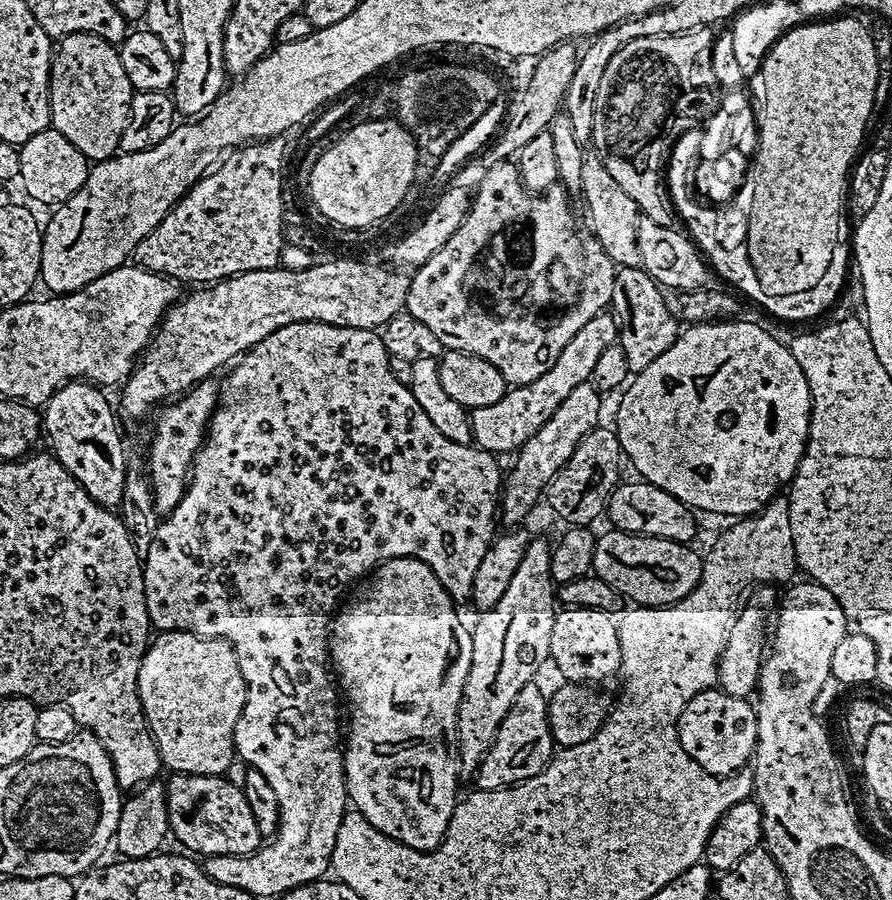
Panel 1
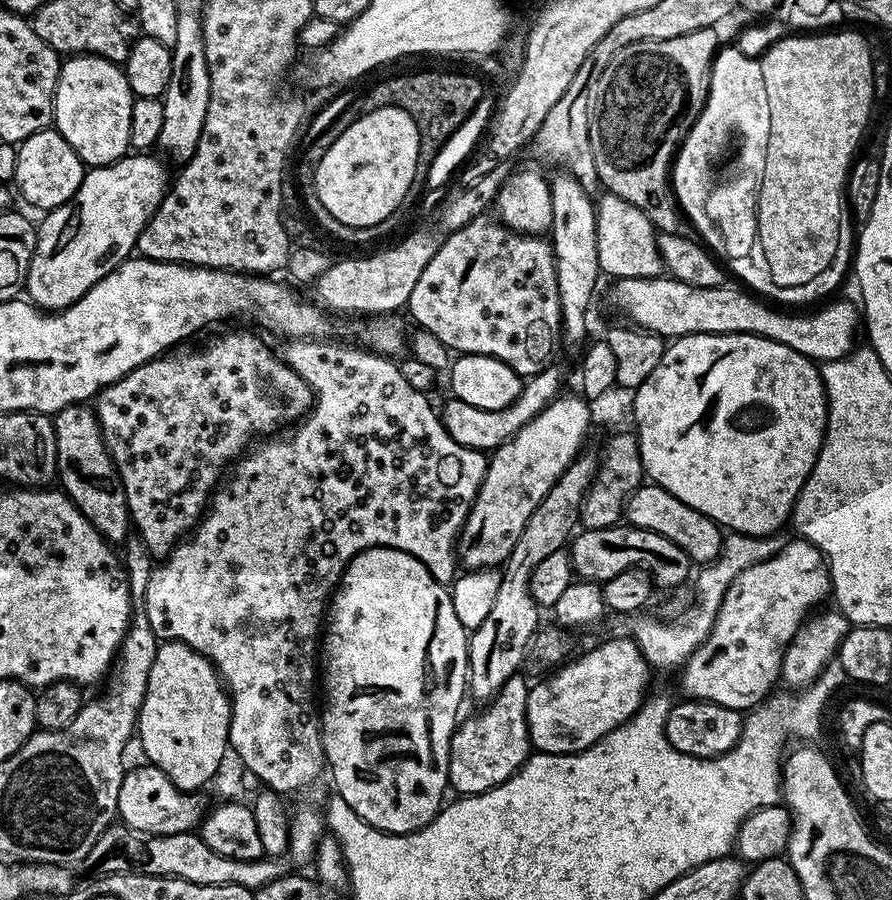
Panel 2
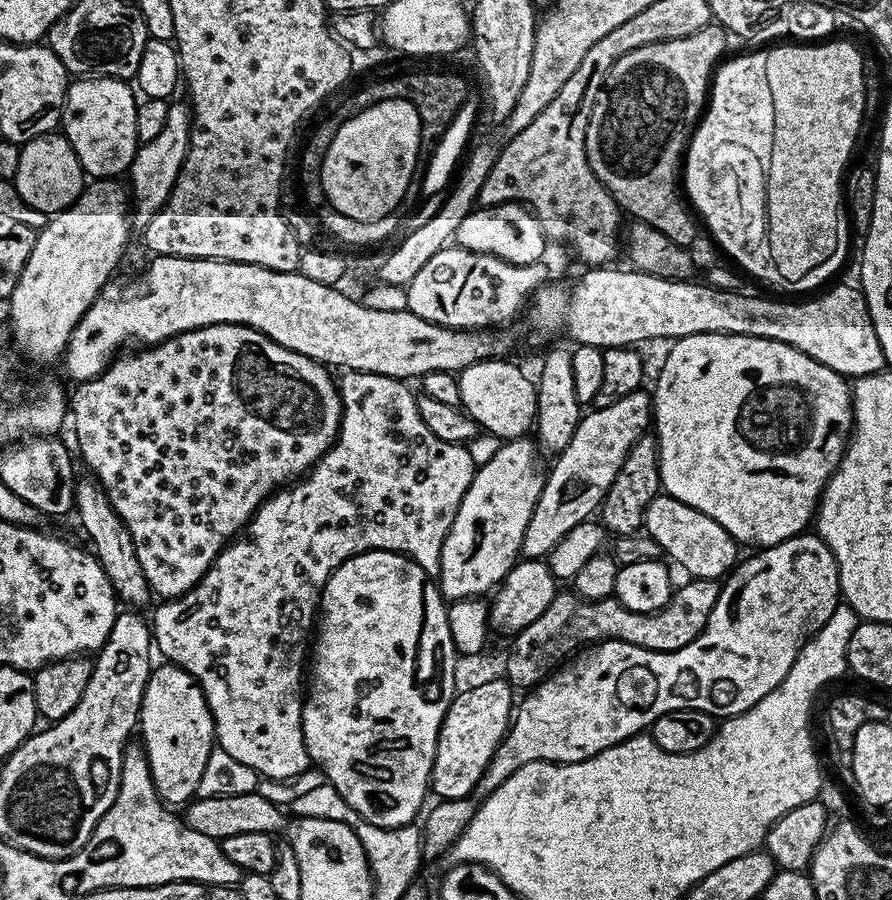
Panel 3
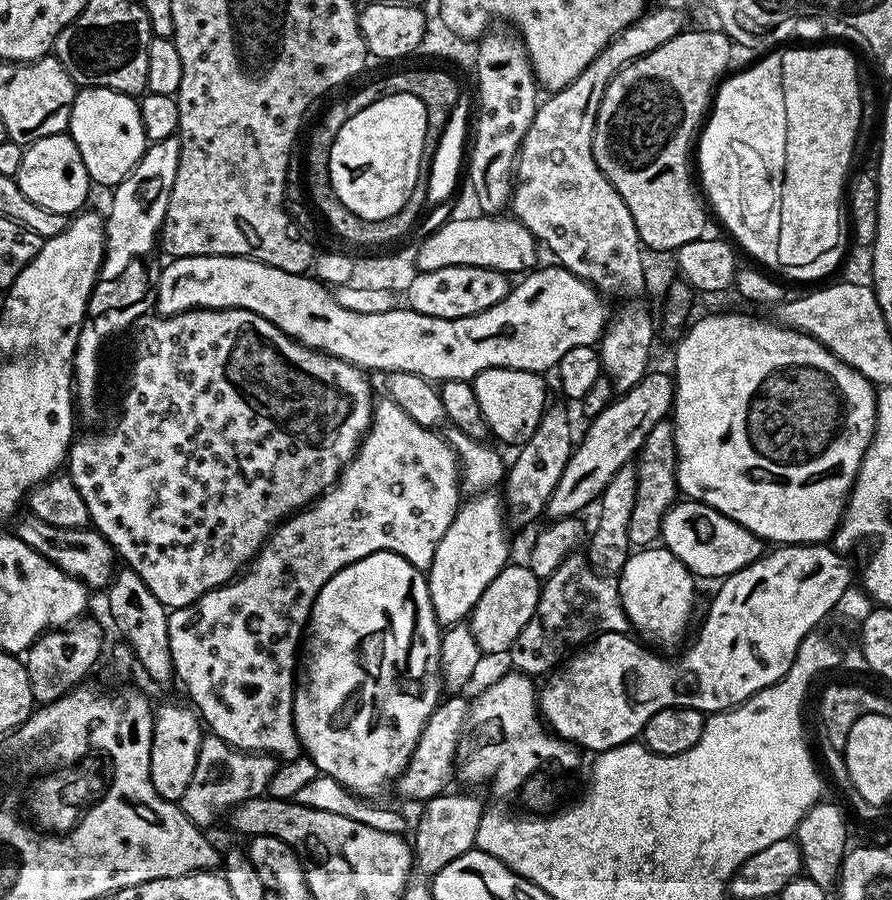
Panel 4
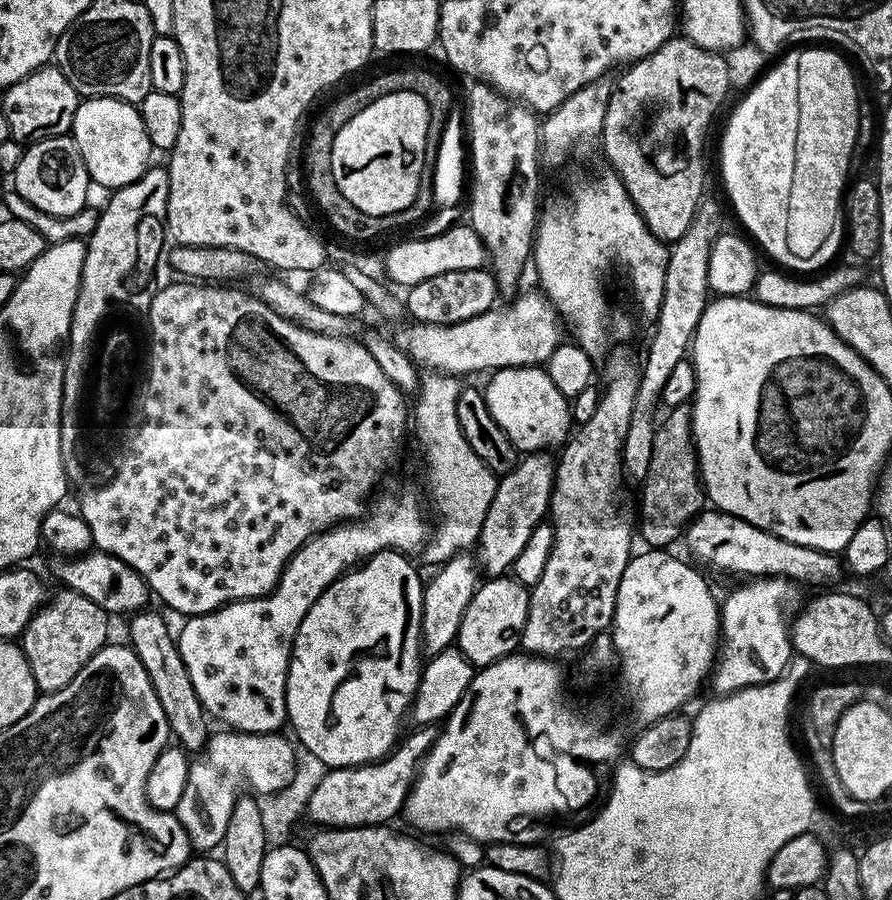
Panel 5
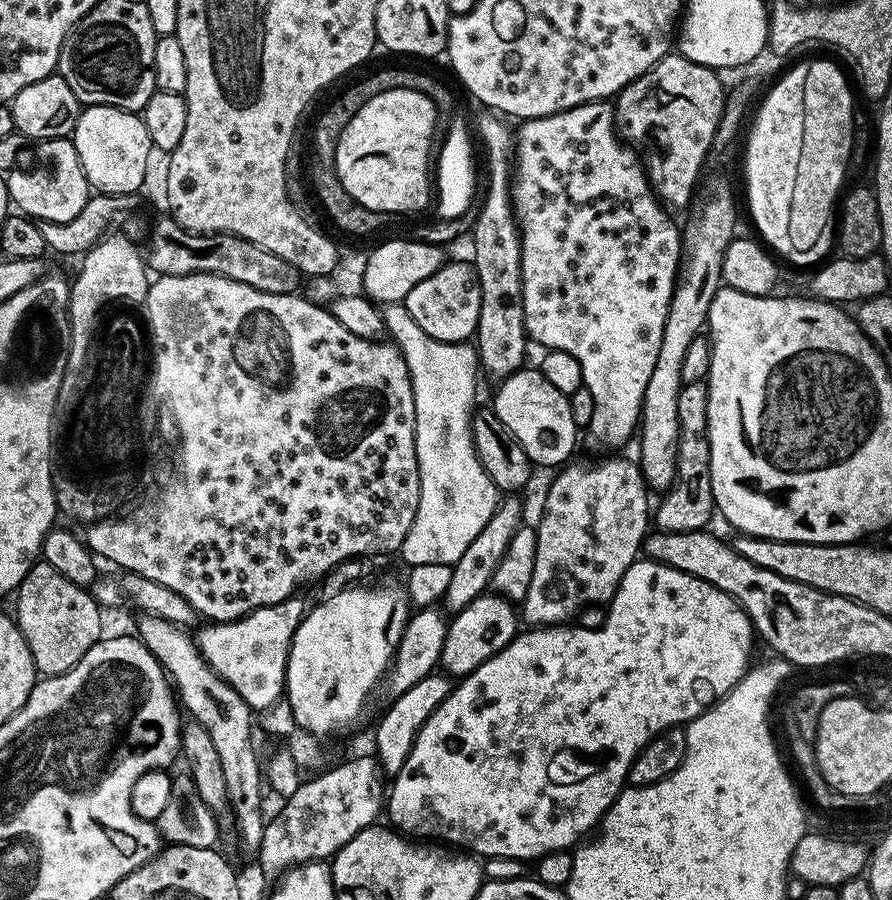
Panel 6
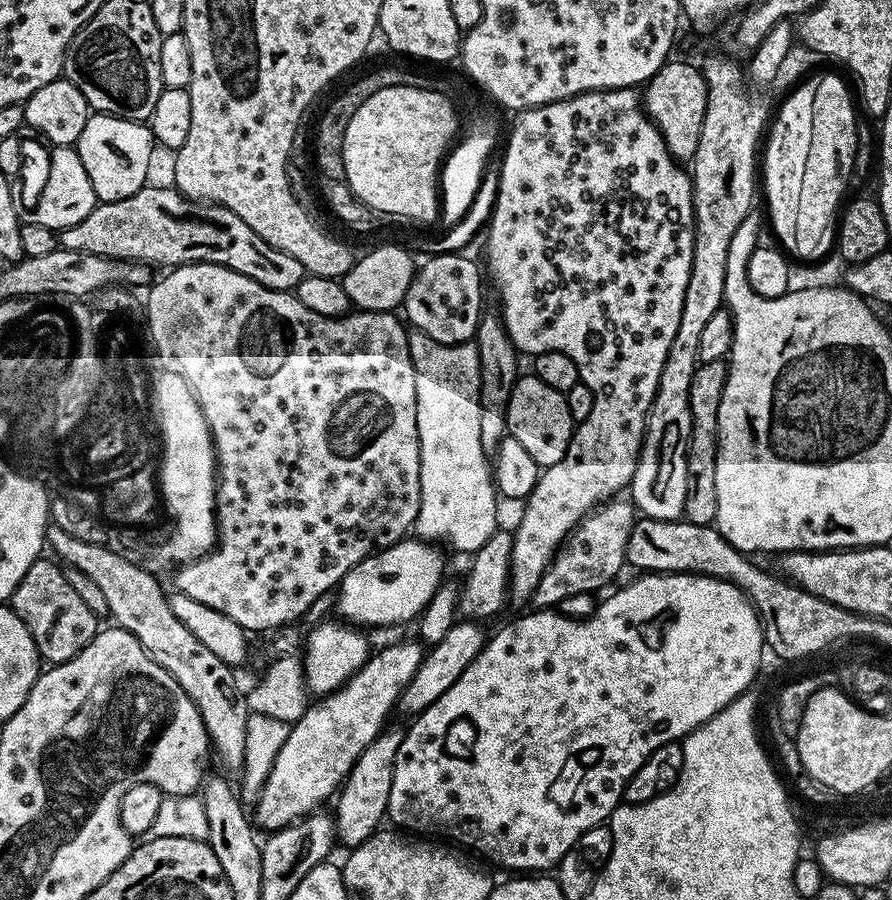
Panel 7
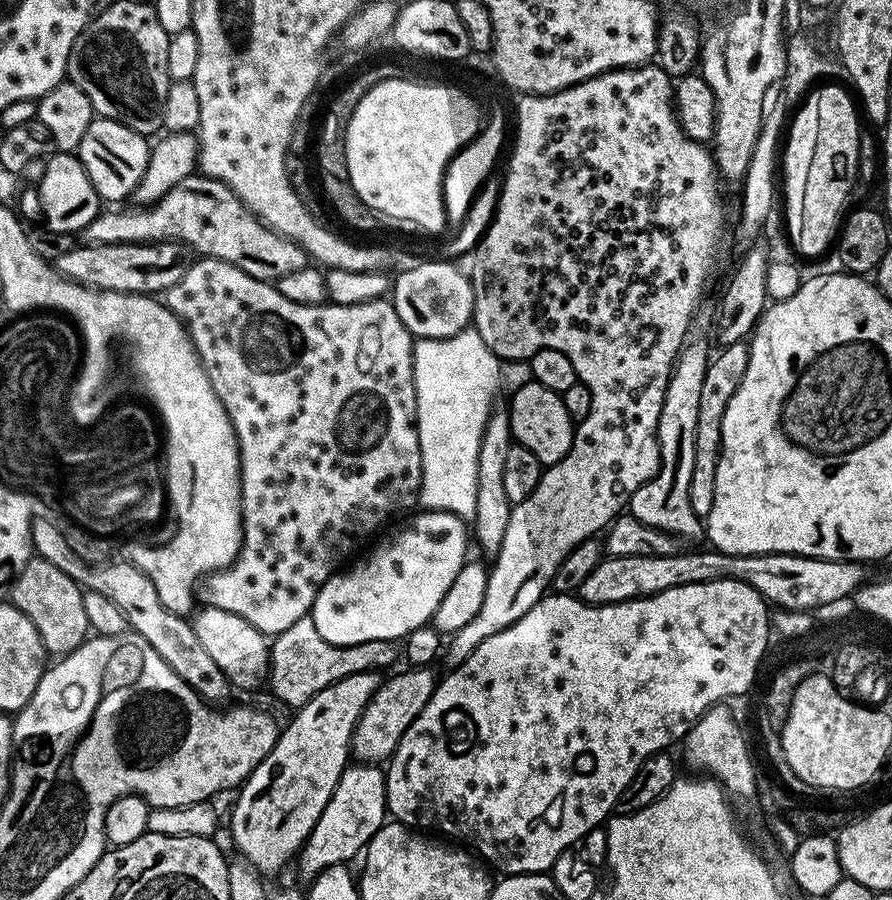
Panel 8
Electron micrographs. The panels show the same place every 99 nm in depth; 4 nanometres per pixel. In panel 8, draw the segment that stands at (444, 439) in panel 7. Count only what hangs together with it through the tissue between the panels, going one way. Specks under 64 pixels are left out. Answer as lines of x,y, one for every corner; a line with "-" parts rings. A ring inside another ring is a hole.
469,326
445,340
417,339
412,350
412,373
416,383
416,429
422,458
419,503
427,511
449,512
465,522
471,521
474,502
478,499
478,446
482,446
482,430
497,403
496,395
504,388
504,380
512,390
529,383
531,363
503,364
500,357
488,349
486,342
482,342
482,334

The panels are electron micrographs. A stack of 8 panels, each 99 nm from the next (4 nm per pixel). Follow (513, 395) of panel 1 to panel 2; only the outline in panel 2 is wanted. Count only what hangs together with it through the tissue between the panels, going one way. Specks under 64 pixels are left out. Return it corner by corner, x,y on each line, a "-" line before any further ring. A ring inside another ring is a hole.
545,366
537,376
531,377
521,387
518,398
514,398
514,402
510,402
510,406
502,410
478,410
478,406
470,406
470,402
448,398
444,404
444,412
442,408
444,429
448,431
450,438
454,438
454,442
472,448
475,452
488,454
500,448
507,440
514,438
514,434
518,434
518,430
526,426
526,422
542,414
544,407
561,395
560,372
552,367

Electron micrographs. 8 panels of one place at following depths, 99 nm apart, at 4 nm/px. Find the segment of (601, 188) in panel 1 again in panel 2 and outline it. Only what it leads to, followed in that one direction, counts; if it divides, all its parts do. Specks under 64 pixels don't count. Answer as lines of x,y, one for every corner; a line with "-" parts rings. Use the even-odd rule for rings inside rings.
605,191
601,200
595,201
598,262
601,273
616,280
650,278
661,275
662,265
657,244
657,233
652,223
630,202

